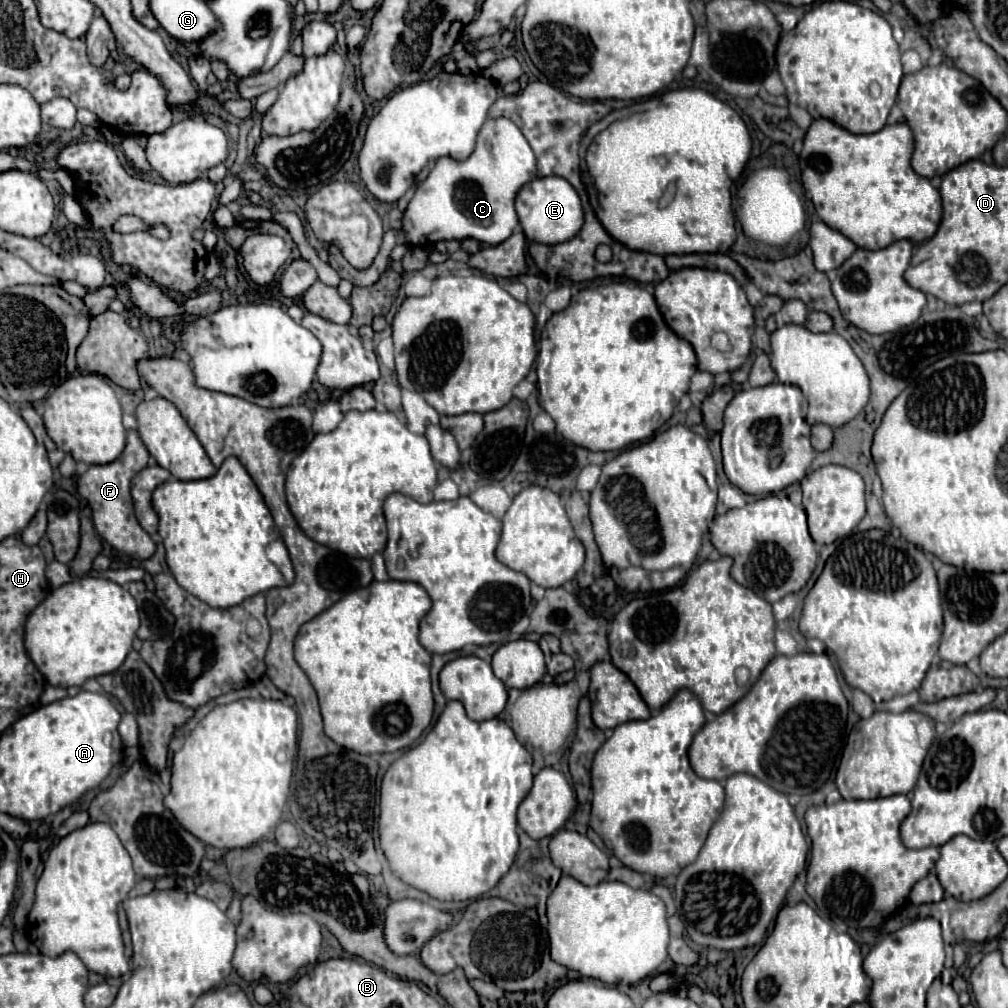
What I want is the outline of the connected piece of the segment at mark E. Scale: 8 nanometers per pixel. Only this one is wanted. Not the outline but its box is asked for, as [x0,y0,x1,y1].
[516,177,584,245]

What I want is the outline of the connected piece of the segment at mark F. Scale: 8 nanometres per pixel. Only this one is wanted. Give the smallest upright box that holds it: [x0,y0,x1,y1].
[78,429,156,559]

